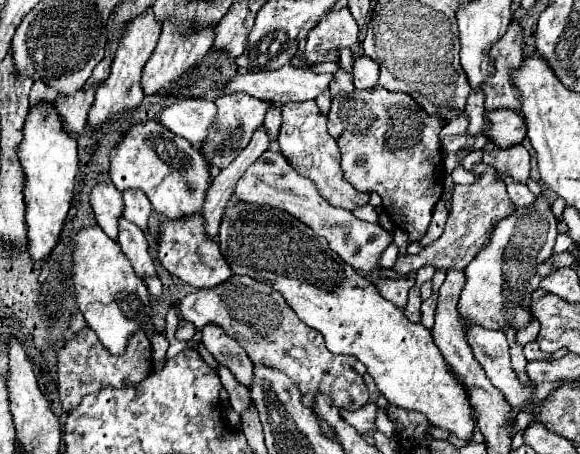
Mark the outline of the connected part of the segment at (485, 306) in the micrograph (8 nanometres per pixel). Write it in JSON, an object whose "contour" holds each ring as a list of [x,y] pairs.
{"contour":[[[538,197],[538,201],[530,207],[520,207],[510,217],[502,219],[490,237],[488,247],[480,251],[472,259],[472,263],[464,269],[466,283],[460,293],[458,311],[462,319],[468,323],[480,323],[480,327],[502,329],[510,325],[512,329],[524,329],[532,321],[532,311],[528,305],[528,297],[540,287],[542,277],[538,275],[538,267],[552,257],[552,247],[558,237],[556,229],[558,221],[552,215],[552,209],[546,197]]]}

